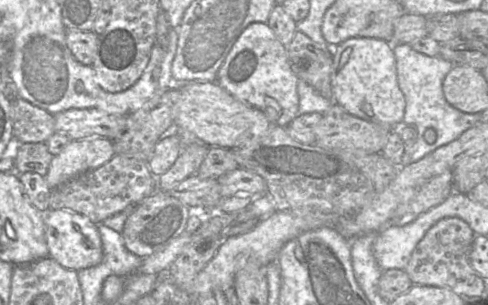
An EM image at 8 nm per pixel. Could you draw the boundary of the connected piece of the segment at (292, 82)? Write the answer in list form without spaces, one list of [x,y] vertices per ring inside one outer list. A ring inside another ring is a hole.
[[[254,22],[244,29],[220,67],[216,80],[222,88],[238,100],[263,111],[272,125],[283,128],[286,128],[298,116],[298,81],[298,77],[289,65],[287,47],[279,41],[267,22]]]

